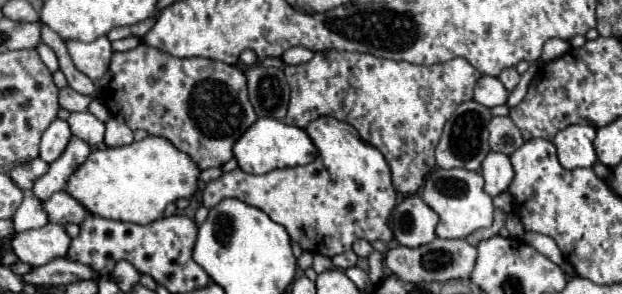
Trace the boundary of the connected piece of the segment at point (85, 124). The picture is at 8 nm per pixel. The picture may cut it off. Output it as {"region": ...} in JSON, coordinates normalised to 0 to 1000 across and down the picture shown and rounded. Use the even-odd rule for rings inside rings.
{"region":[[[117,381],[108,408],[108,422],[114,429],[117,463],[137,476],[146,497],[159,497],[166,483],[166,449],[169,449],[169,422],[162,408],[156,408],[146,381]]]}

